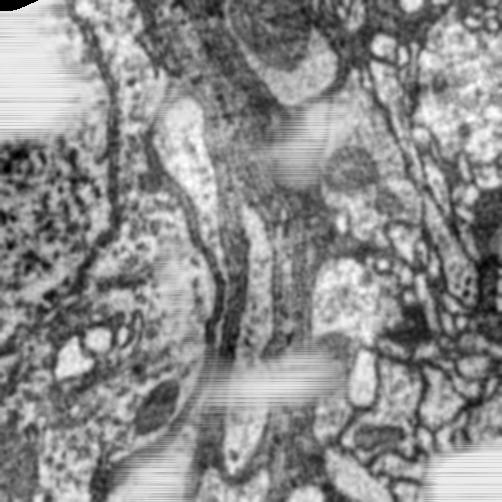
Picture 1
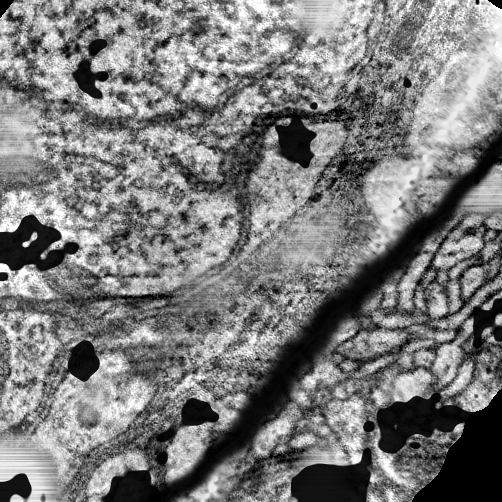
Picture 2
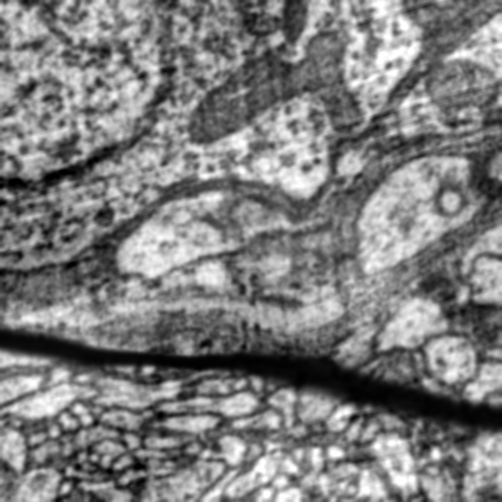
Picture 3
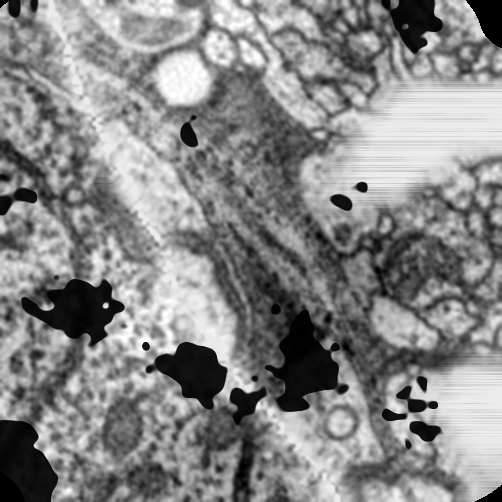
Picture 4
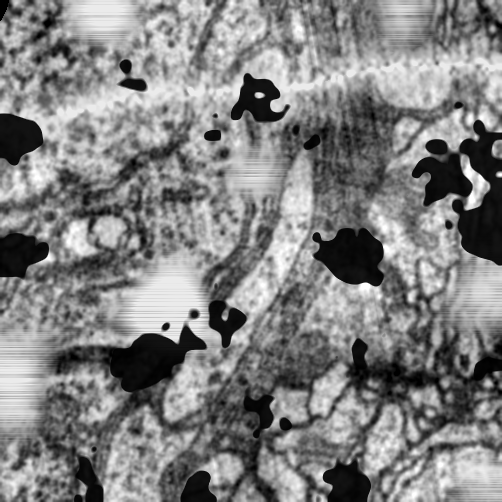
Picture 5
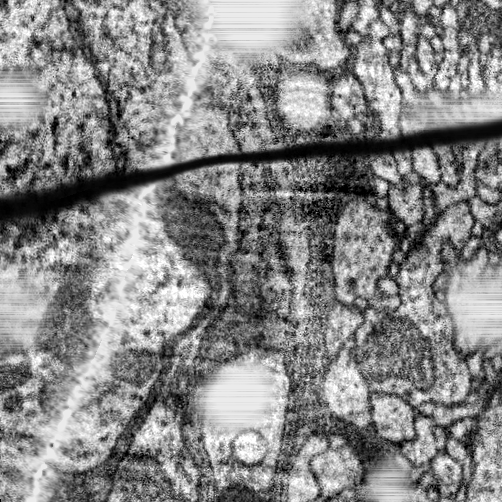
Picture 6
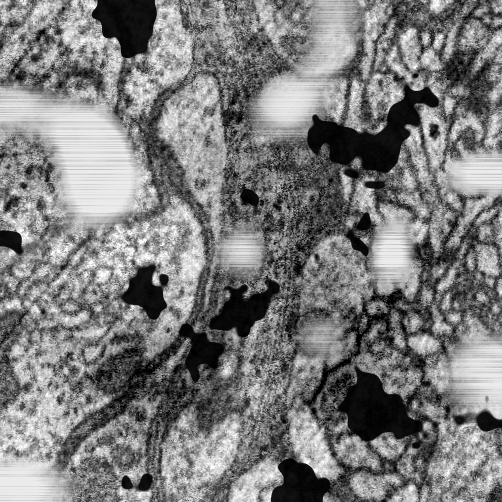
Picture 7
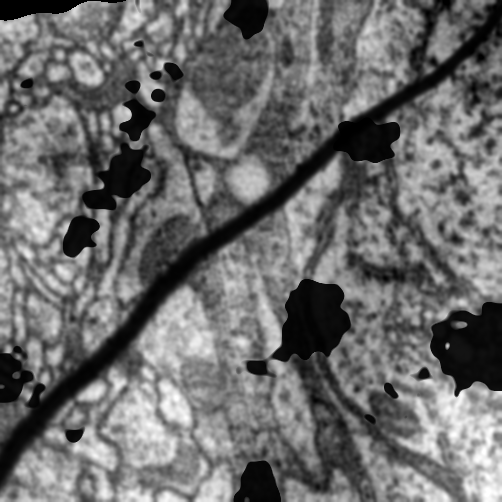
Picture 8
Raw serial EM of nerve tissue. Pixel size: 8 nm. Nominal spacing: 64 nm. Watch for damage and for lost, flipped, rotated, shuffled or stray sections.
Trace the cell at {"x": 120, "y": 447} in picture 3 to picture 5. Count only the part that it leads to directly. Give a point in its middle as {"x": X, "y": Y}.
{"x": 497, "y": 92}

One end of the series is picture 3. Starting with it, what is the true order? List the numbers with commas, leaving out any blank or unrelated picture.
3, 6, 4, 2, 7, 8, 1, 5

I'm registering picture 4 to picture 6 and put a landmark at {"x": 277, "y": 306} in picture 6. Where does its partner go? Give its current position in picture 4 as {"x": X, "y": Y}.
{"x": 294, "y": 291}

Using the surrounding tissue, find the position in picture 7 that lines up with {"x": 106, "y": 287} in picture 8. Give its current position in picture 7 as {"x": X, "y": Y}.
{"x": 435, "y": 200}

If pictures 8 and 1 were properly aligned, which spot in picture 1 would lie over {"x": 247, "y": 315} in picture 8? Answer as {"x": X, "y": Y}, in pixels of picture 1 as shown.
{"x": 275, "y": 296}

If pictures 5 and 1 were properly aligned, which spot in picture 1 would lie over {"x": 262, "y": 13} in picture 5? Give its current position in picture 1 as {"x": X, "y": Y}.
{"x": 153, "y": 63}

